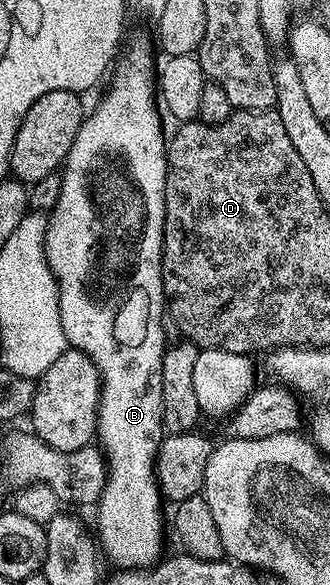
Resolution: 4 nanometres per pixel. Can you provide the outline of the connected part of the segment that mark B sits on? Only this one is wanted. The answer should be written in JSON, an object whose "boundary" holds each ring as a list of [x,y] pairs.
{"boundary":[[[146,43],[128,47],[113,68],[114,80],[106,96],[95,105],[91,115],[89,112],[83,118],[80,133],[76,133],[76,141],[72,141],[72,149],[61,170],[60,197],[49,212],[46,225],[46,264],[58,282],[60,325],[64,325],[67,344],[75,351],[83,351],[98,366],[102,378],[96,439],[108,466],[106,484],[96,504],[97,542],[101,550],[102,547],[106,550],[115,568],[149,569],[164,555],[164,496],[158,486],[156,464],[158,447],[164,438],[160,375],[168,343],[162,328],[162,315],[164,319],[167,306],[166,292],[162,290],[162,234],[168,135],[162,132],[163,112],[156,98],[154,55]]]}

